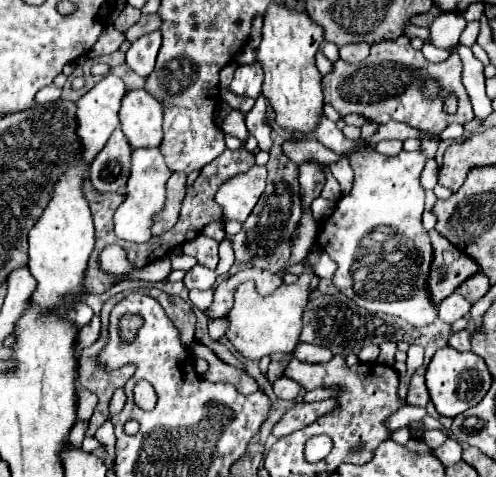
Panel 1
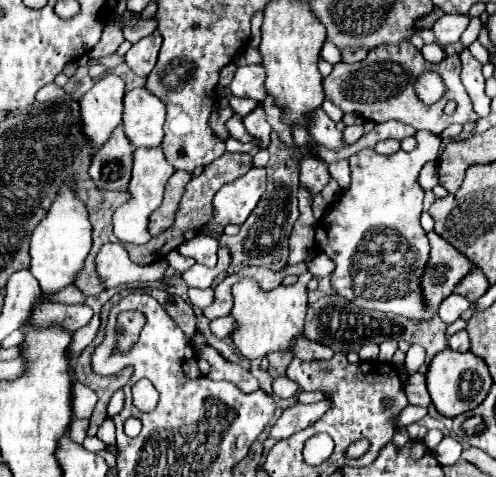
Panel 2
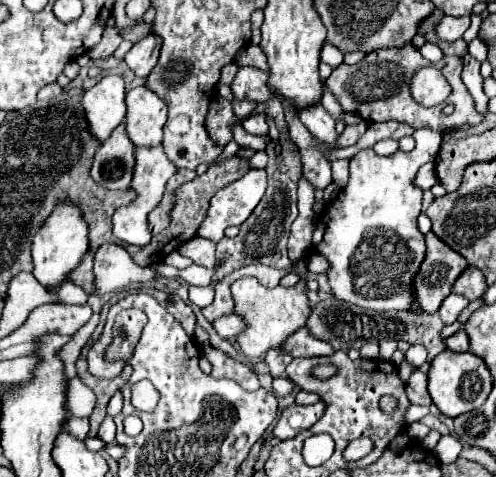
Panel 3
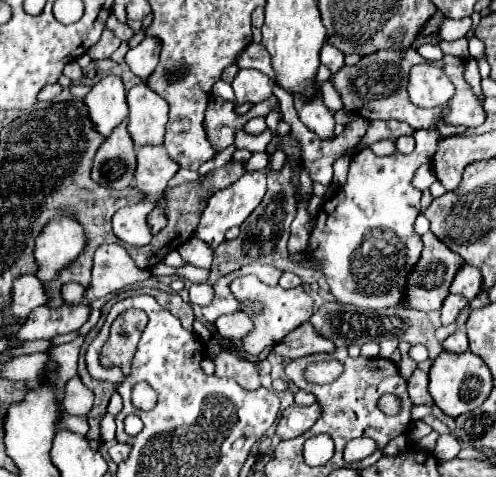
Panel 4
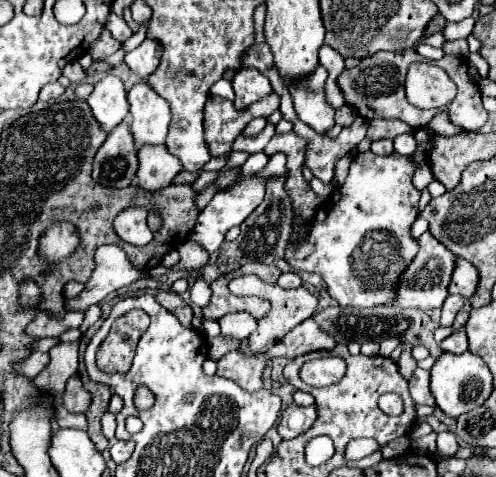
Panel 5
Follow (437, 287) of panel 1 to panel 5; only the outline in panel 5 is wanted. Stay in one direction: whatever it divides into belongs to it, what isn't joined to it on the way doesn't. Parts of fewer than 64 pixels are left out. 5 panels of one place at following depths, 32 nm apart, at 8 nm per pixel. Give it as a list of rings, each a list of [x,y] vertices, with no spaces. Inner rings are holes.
[[[424,232],[420,238],[420,252],[416,260],[412,262],[412,268],[404,274],[404,280],[400,282],[400,300],[396,300],[396,308],[440,308],[448,296],[448,282],[452,280],[452,272],[456,268],[456,254],[452,254],[444,244],[440,244],[430,232]]]

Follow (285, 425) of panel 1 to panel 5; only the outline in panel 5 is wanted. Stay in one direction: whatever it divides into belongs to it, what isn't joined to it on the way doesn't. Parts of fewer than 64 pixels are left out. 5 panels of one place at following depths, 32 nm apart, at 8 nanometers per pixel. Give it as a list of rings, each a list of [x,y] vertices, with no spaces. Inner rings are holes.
[[[288,406],[284,412],[282,412],[282,418],[278,422],[278,434],[282,438],[296,438],[298,434],[306,432],[314,420],[316,420],[318,412],[316,412],[316,406],[308,406],[308,408],[302,408],[302,406]]]

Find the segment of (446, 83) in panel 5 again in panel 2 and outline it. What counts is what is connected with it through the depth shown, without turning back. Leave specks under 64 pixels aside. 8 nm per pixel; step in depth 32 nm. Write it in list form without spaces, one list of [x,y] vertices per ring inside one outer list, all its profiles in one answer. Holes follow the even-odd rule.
[[[424,72],[424,76],[420,76],[420,80],[416,80],[416,92],[418,92],[420,100],[424,100],[426,104],[432,104],[442,98],[446,88],[444,88],[440,76],[436,76],[434,72]]]

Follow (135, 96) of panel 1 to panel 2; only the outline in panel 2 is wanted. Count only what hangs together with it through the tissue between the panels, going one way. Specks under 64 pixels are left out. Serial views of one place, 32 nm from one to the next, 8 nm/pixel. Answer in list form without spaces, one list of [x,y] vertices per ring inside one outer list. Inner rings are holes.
[[[134,88],[124,96],[122,126],[134,148],[160,146],[166,108],[146,88]]]

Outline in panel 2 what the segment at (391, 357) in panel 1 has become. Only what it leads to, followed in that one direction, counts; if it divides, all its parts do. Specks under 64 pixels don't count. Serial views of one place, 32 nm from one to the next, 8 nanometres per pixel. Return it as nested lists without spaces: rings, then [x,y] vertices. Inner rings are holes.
[[[386,340],[379,345],[378,362],[391,363],[392,357],[398,349],[397,340]]]

